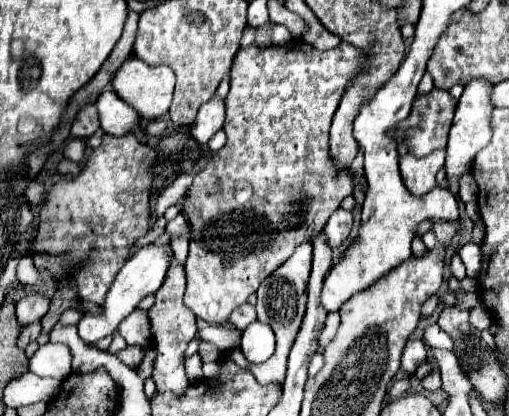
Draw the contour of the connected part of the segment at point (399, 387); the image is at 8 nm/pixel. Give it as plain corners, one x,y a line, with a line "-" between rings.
405,378
405,380
399,380
399,382
395,382
389,390
387,390
387,400
393,400
393,398
401,398
407,390
411,388
411,384
409,384
409,380

